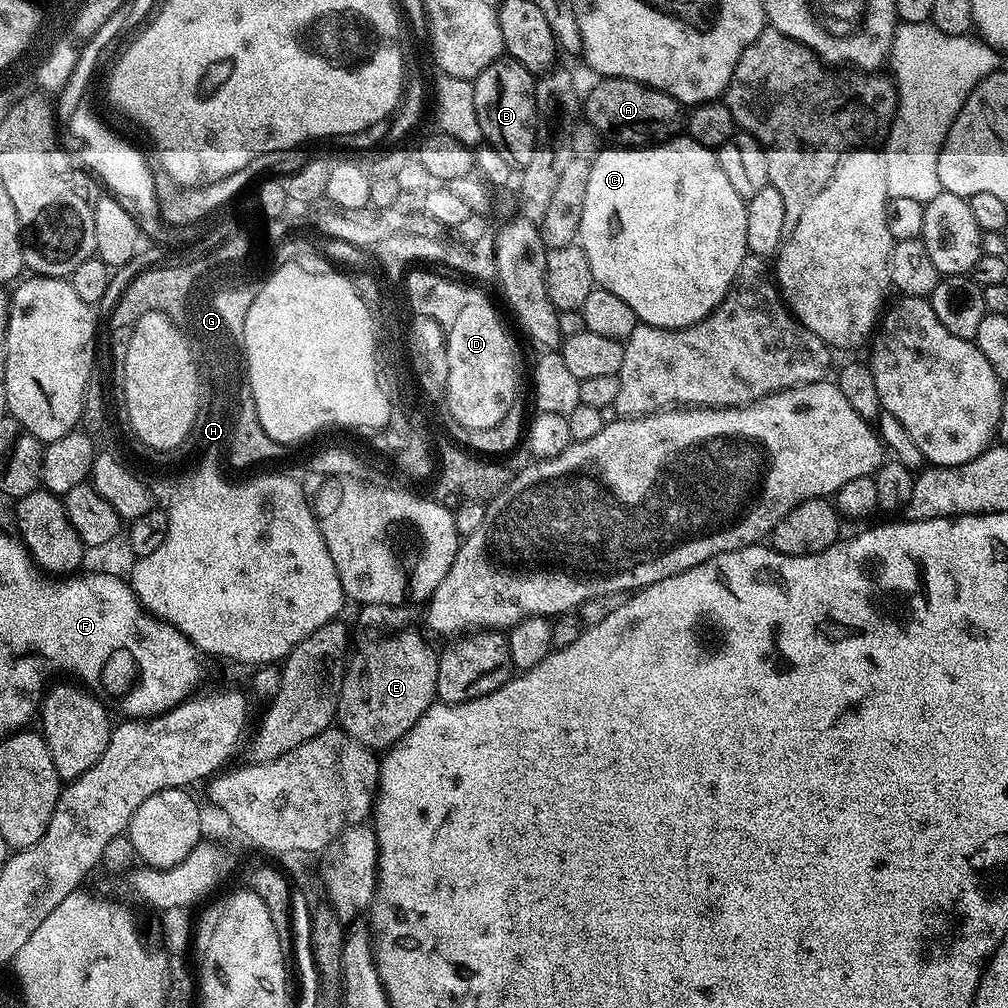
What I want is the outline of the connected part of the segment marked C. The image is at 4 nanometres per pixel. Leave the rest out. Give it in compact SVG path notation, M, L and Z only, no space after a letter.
M668 138L651 146L608 146L605 152L598 153L590 160L590 182L586 182L586 202L582 202L578 243L586 254L586 262L590 262L595 287L610 290L610 294L618 294L618 298L622 298L622 302L626 302L626 306L634 310L639 323L659 328L685 328L705 320L732 289L732 283L738 274L738 266L742 266L742 262L750 254L746 242L747 209L747 203L726 179L722 166L718 166L715 151L698 142L687 138Z

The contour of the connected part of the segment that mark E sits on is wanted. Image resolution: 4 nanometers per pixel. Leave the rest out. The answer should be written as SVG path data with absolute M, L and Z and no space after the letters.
M414 631L393 632L377 639L365 659L353 663L351 673L342 682L336 720L363 748L391 748L437 699L440 657L437 649L428 645L427 638Z

